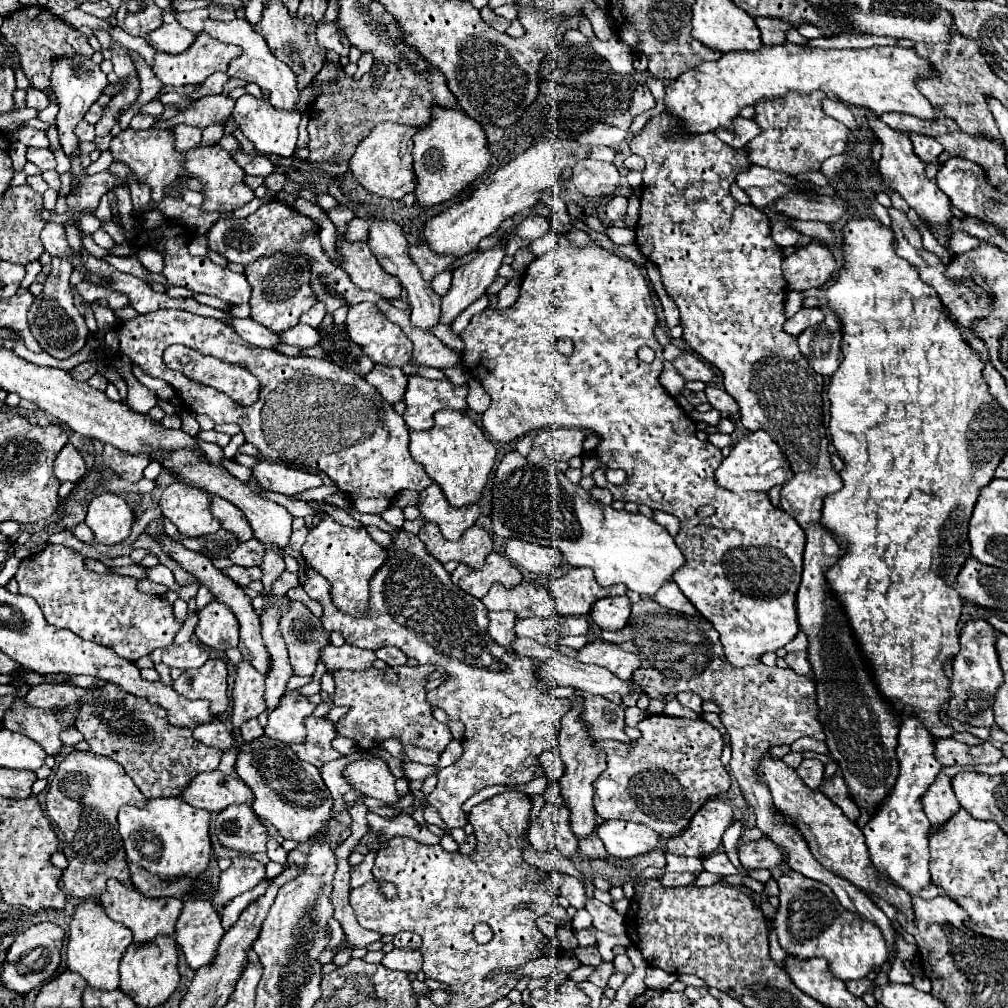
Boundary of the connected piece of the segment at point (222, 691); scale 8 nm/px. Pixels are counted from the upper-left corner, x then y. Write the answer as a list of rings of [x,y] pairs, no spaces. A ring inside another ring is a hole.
[[[210,658],[198,670],[184,670],[178,680],[172,682],[172,688],[186,698],[204,698],[210,702],[210,712],[214,716],[226,712],[228,698],[228,672],[226,664],[220,658]]]

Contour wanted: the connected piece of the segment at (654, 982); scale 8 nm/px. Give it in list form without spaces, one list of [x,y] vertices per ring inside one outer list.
[[[648,966],[646,968],[646,986],[648,988],[658,988],[658,990],[666,990],[666,988],[670,988],[670,984],[674,984],[678,980],[678,976],[674,976],[674,974],[668,974],[668,972],[664,972],[664,970],[658,970],[658,968],[654,968],[654,966]]]

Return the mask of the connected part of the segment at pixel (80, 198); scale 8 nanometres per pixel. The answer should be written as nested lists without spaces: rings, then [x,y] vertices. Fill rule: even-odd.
[[[108,170],[94,174],[94,176],[84,176],[78,190],[68,196],[68,210],[80,210],[80,208],[94,210],[98,206],[100,198],[116,186],[124,186],[124,180],[120,180],[118,176],[114,176]]]

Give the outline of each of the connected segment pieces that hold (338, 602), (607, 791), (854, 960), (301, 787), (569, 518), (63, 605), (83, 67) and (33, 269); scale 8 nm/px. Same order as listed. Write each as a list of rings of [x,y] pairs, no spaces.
[[[324,518],[308,532],[306,542],[302,544],[302,556],[306,556],[312,570],[330,582],[330,596],[340,612],[356,618],[366,616],[370,604],[370,580],[386,562],[386,550],[376,544],[366,530],[352,530],[338,524],[334,518]]]
[[[648,716],[638,724],[642,732],[640,740],[630,744],[618,744],[614,740],[600,740],[604,752],[608,754],[608,768],[594,782],[594,810],[604,820],[630,820],[654,828],[662,838],[676,836],[686,830],[692,816],[702,808],[702,804],[730,788],[730,774],[720,762],[724,740],[718,728],[706,720],[688,720],[672,716]]]
[[[788,872],[778,880],[780,908],[776,910],[774,924],[780,946],[798,958],[824,956],[830,962],[830,970],[840,980],[866,978],[870,970],[882,966],[890,952],[880,928],[868,920],[860,920],[848,912],[834,892],[816,880],[810,880],[798,872]]]
[[[262,736],[242,746],[236,758],[234,772],[254,790],[252,810],[278,830],[282,838],[306,842],[320,830],[324,830],[332,818],[332,796],[320,778],[320,770],[308,762],[302,762],[294,750],[274,738]]]
[[[516,450],[504,454],[492,480],[492,532],[500,538],[518,538],[524,542],[558,548],[568,564],[592,568],[600,586],[606,588],[612,584],[626,584],[628,590],[642,596],[654,594],[662,584],[672,580],[672,572],[684,564],[684,556],[674,544],[674,538],[660,524],[642,516],[640,512],[630,514],[626,510],[604,506],[580,484],[572,484],[564,472],[552,466],[534,466]]]
[[[48,546],[20,562],[16,572],[20,594],[32,596],[48,624],[66,628],[84,640],[114,648],[118,656],[138,660],[156,648],[170,646],[182,624],[174,618],[172,604],[156,594],[138,590],[138,580],[114,574],[96,574],[86,568],[86,556],[66,546]]]
[[[64,56],[64,58],[56,58],[54,64],[52,64],[52,90],[56,92],[58,96],[58,106],[60,106],[60,112],[56,116],[56,128],[58,128],[58,140],[60,140],[60,146],[64,150],[64,154],[68,158],[72,156],[78,156],[80,150],[78,150],[78,138],[74,134],[74,126],[84,118],[86,110],[98,100],[100,92],[108,86],[108,80],[106,80],[106,74],[100,70],[98,64],[94,64],[90,58],[86,56]]]
[[[38,261],[29,262],[25,266],[26,275],[21,282],[21,288],[29,288],[30,285],[35,281],[36,276],[42,271],[42,265]]]

